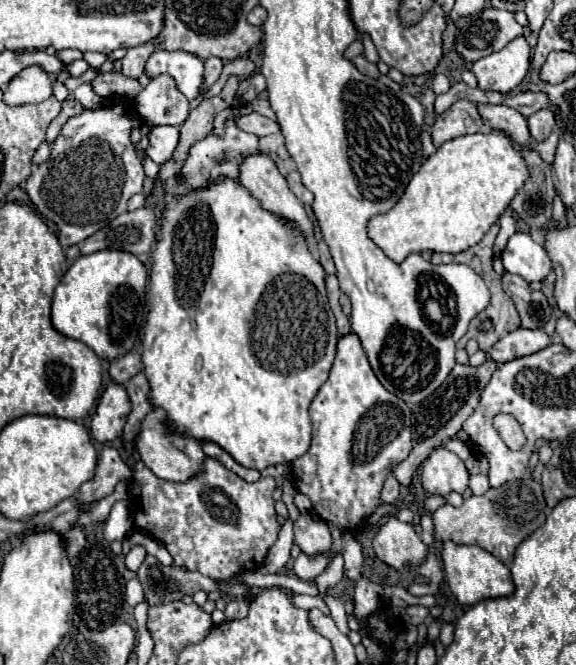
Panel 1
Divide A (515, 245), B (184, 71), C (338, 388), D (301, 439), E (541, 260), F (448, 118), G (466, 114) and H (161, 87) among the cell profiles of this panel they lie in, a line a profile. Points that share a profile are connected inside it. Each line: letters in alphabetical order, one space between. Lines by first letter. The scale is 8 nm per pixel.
A E
B
C
D
F G
H

